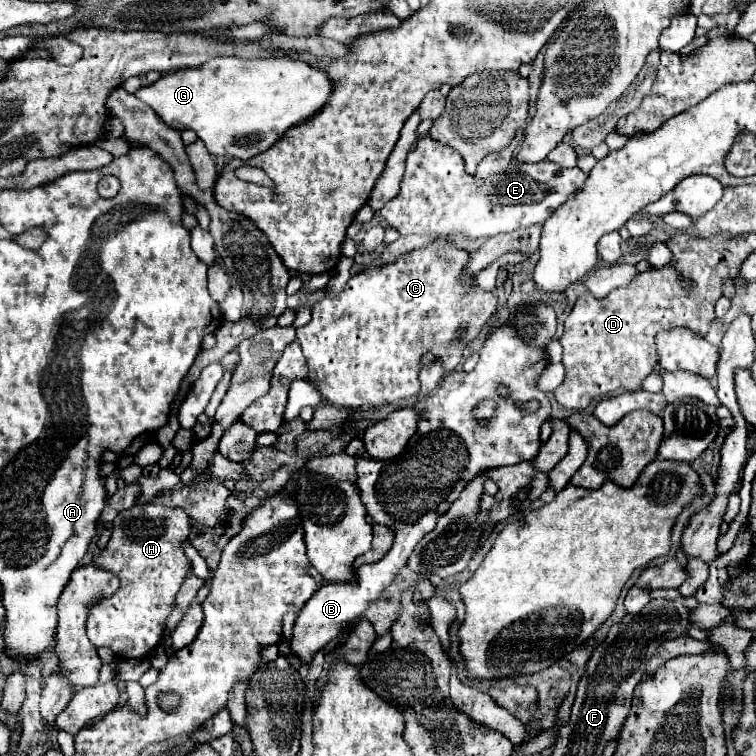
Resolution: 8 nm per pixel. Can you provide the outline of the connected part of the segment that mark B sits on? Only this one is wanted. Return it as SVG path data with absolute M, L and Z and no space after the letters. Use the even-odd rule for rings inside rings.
M502 325L480 349L480 361L472 373L462 369L448 373L434 393L416 403L416 409L420 409L424 415L420 417L418 431L408 441L404 453L390 461L376 461L368 455L356 459L362 503L366 505L366 511L372 515L374 523L394 529L396 539L384 559L356 569L356 581L324 583L300 609L294 621L290 649L302 665L308 665L316 651L334 641L348 623L364 615L366 607L382 595L382 591L392 583L394 575L406 565L418 541L436 527L438 517L444 515L460 497L468 481L484 471L532 461L538 455L542 445L540 427L546 419L550 419L550 401L536 389L536 379L546 365L546 349L528 347L516 335L514 327ZM498 385L510 387L512 395L508 399L498 397ZM484 399L492 399L496 407L490 419L480 421L472 411ZM532 399L540 401L540 407L534 413L520 409L520 403L528 403Z

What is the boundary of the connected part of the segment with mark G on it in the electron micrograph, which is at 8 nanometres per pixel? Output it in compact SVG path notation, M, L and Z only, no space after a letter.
M214 57L196 69L174 71L160 77L156 83L140 87L136 97L148 103L156 115L172 129L192 129L212 155L230 155L250 159L272 147L286 129L310 119L320 111L332 93L332 81L326 73L310 67L308 63L276 57L276 59L240 59L240 57Z

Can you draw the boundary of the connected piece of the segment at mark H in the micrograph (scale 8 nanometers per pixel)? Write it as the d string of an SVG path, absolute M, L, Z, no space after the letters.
M142 503L116 515L112 537L104 553L94 557L94 563L98 569L116 573L120 589L108 601L100 601L90 609L88 639L94 647L110 647L122 659L142 659L154 651L176 593L190 571L190 561L180 547L188 535L190 517L180 507Z

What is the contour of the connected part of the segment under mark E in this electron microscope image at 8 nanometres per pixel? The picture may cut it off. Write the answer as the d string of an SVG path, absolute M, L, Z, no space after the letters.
M430 135L420 137L414 145L414 149L408 153L406 159L406 175L400 187L400 193L388 201L382 209L384 219L388 225L396 227L400 235L466 235L470 239L478 237L494 237L498 233L508 233L518 227L528 227L534 223L544 223L562 203L566 203L574 193L578 193L580 185L584 185L586 175L578 169L564 169L556 167L556 163L544 161L544 163L520 163L520 167L506 167L488 179L478 179L476 173L468 173L464 167L462 155L438 141L434 141Z

